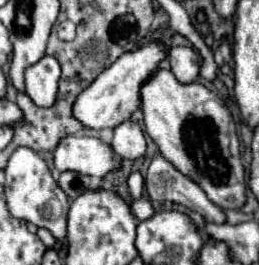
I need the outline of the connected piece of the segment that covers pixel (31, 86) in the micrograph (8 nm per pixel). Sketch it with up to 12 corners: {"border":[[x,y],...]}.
{"border":[[55,58],[25,72],[27,96],[41,108],[57,102],[61,68]]}

